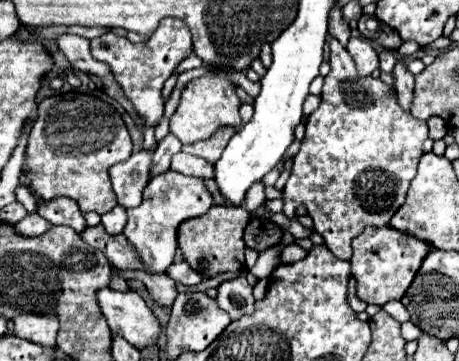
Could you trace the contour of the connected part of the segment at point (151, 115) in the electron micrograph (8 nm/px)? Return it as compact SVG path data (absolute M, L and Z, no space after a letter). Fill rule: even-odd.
M166 17L160 21L152 37L144 43L130 43L126 37L110 33L92 39L90 49L94 59L110 65L112 75L116 75L116 83L124 87L124 95L128 95L128 101L134 105L138 113L138 119L134 119L136 127L144 131L146 127L156 127L164 119L164 97L162 97L164 81L174 73L176 65L182 59L186 59L188 53L192 53L192 39L186 23L182 23L180 19Z

